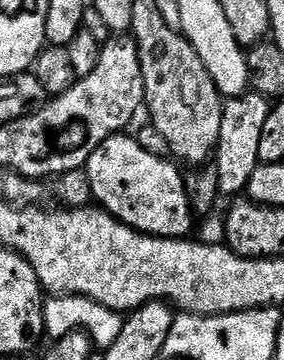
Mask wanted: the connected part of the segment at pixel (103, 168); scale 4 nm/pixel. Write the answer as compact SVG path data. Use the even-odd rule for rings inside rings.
M119 132L95 147L83 172L93 192L92 200L123 224L151 237L185 239L192 234L189 232L193 229L195 214L190 207L184 174L172 164L177 166L172 160L143 151L136 136Z

